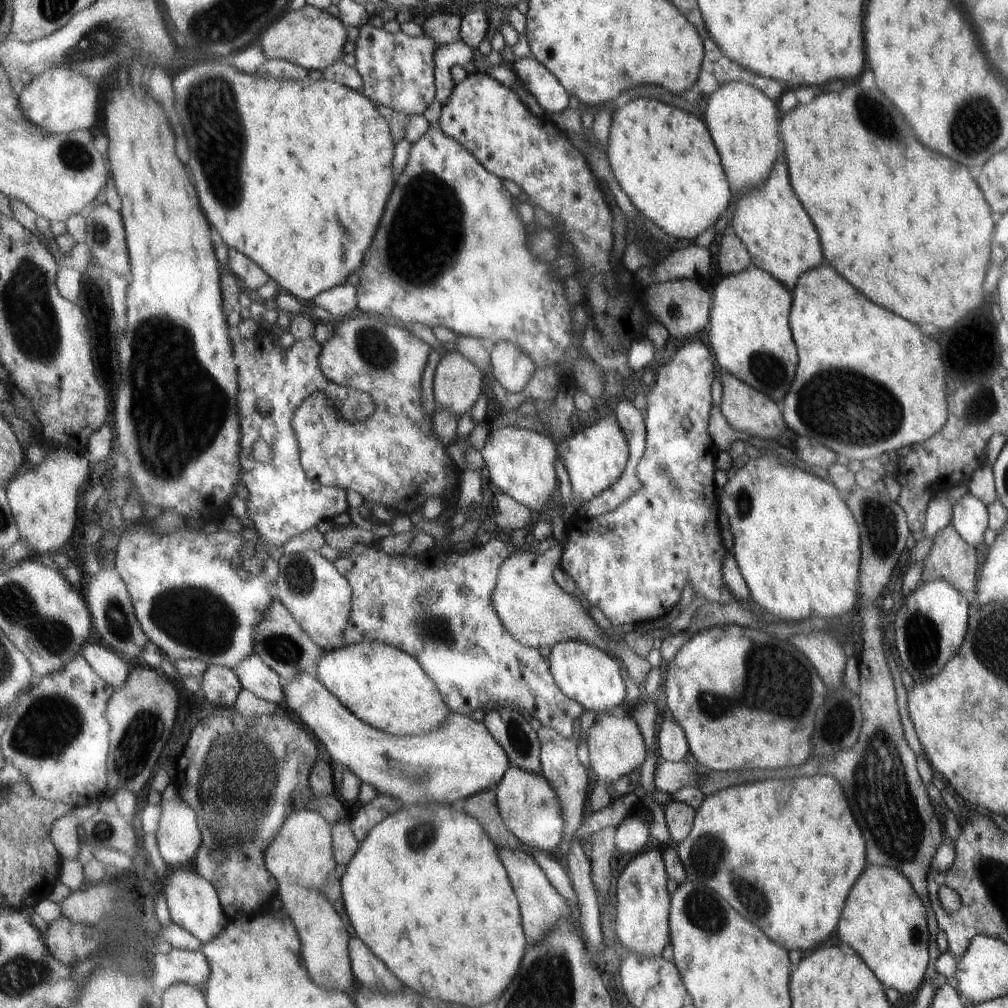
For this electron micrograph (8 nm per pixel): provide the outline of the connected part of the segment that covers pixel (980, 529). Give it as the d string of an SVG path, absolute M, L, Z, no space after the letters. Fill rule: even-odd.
M970 492L953 504L952 526L962 540L973 547L984 544L984 532L989 527L988 519L987 505Z

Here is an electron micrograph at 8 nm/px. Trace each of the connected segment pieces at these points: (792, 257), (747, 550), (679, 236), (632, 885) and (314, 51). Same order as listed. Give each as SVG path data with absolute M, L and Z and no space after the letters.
M781 146L779 158L764 187L737 197L732 226L736 230L736 236L743 241L751 255L751 265L764 269L792 293L800 275L824 264L825 258L822 256L816 228L804 212L802 204L798 202L796 194L792 192L784 154Z
M758 456L751 458L742 468L734 468L730 475L729 483L723 488L720 497L721 510L726 512L729 518L729 531L733 536L734 546L731 553L733 559L737 562L740 574L748 587L752 600L761 606L761 610L768 610L779 618L786 620L802 620L812 616L822 616L822 618L830 618L830 616L847 613L852 614L858 610L859 602L859 574L861 563L861 538L858 523L854 520L853 514L850 512L848 505L839 490L829 481L826 481L814 472L801 470L797 464L784 466L780 464L778 456Z
M636 100L628 104L624 110L614 114L611 126L611 141L607 156L621 188L628 194L633 204L656 225L662 228L672 241L694 243L701 233L720 218L720 214L728 208L732 195L726 182L723 162L706 124L698 120L694 114L664 104L660 100Z
M655 843L636 855L617 881L617 917L615 932L628 952L646 957L662 957L672 942L672 897L668 890L664 853Z
M306 4L299 10L289 9L280 16L263 32L256 44L261 47L268 60L286 59L309 71L323 71L343 58L344 46L348 44L348 30L344 22L329 10Z

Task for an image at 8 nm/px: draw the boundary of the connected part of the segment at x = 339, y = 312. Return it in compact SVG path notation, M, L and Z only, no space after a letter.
M348 283L339 287L324 291L313 301L328 312L331 312L337 319L352 314L359 307L358 286Z

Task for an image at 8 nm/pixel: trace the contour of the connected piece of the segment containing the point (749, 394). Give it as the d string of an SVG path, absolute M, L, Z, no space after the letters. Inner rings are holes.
M721 370L719 377L723 388L719 407L727 423L733 429L748 433L751 437L757 436L778 442L781 438L780 432L788 429L781 413L780 404L727 370Z

